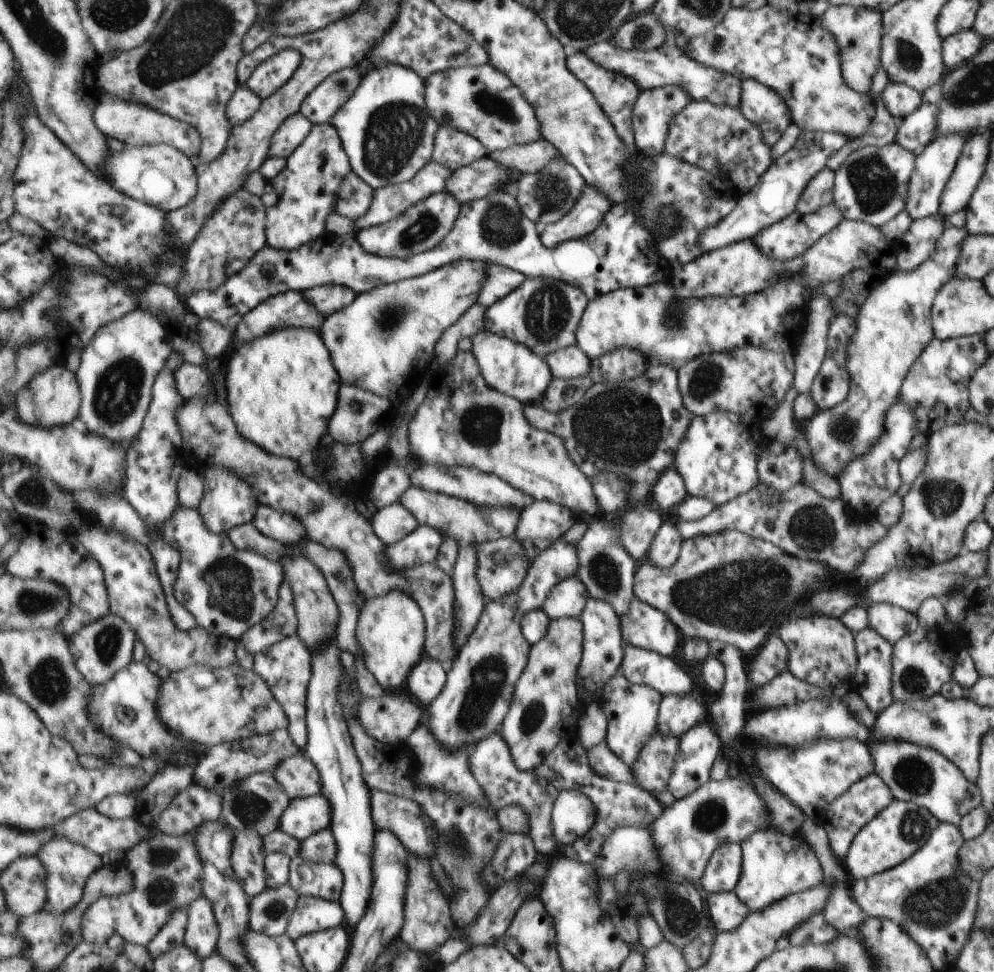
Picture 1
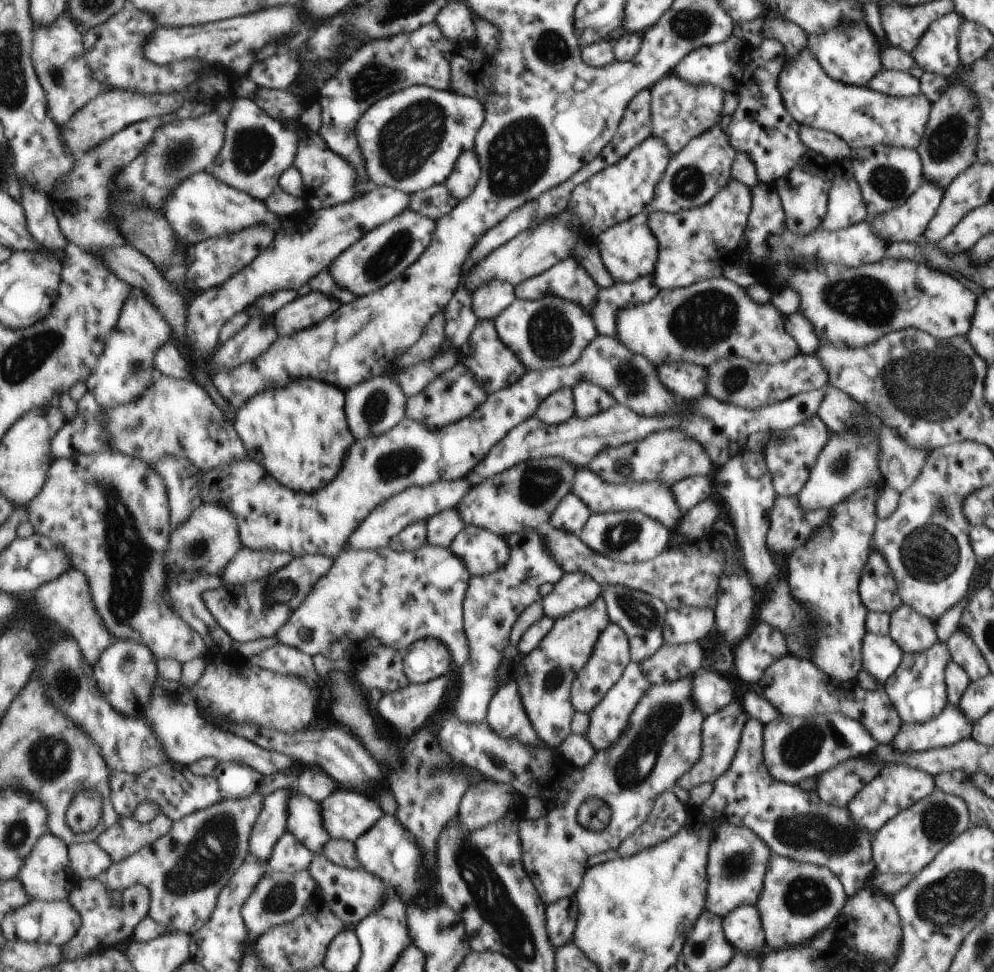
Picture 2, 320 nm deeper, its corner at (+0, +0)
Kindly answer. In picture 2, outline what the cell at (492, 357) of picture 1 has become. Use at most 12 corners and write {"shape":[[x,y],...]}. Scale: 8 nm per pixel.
{"shape":[[479,319],[458,351],[488,395],[529,371],[502,341]]}

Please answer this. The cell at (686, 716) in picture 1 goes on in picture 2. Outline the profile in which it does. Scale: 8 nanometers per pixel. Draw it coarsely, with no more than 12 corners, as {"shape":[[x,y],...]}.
{"shape":[[704,666],[693,677],[693,700],[703,716],[733,700],[731,682]]}

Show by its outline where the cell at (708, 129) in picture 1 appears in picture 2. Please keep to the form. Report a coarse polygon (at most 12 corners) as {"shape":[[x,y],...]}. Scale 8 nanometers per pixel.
{"shape":[[674,72],[650,88],[670,154],[717,125],[725,92]]}

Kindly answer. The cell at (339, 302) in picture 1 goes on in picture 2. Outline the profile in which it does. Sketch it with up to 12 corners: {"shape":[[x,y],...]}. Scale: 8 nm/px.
{"shape":[[310,291],[273,314],[279,336],[293,337],[342,304]]}

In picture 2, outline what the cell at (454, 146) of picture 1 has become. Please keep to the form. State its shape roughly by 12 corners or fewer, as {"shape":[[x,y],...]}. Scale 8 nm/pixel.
{"shape":[[466,151],[446,180],[454,197],[466,201],[478,188],[482,164]]}

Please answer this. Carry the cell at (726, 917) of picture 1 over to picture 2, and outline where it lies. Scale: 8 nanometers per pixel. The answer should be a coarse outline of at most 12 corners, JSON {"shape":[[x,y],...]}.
{"shape":[[755,906],[723,917],[724,934],[739,952],[763,948]]}

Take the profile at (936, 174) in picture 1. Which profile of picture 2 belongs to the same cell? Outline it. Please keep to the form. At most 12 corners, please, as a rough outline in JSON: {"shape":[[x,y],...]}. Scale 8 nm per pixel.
{"shape":[[923,181],[900,207],[868,220],[888,243],[913,243],[942,188]]}

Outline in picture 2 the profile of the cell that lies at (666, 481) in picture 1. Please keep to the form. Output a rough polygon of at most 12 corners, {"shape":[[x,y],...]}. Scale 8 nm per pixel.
{"shape":[[690,476],[672,484],[683,514],[713,497],[711,476]]}

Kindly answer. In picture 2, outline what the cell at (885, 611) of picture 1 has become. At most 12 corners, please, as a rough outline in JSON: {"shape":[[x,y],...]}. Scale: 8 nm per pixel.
{"shape":[[901,604],[888,635],[903,653],[921,653],[939,641],[934,622]]}

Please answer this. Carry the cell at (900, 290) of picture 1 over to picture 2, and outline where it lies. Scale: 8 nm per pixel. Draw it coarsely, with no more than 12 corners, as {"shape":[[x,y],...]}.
{"shape":[[874,433],[832,434],[797,493],[805,513],[881,483]]}

